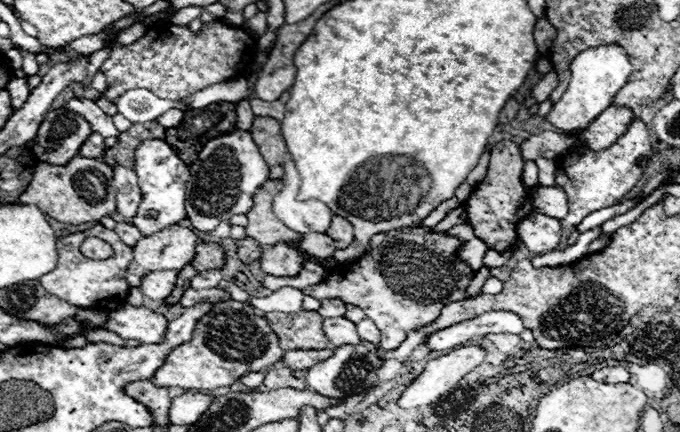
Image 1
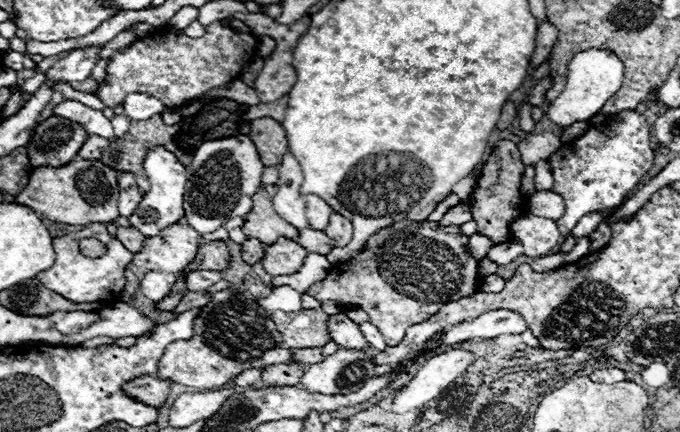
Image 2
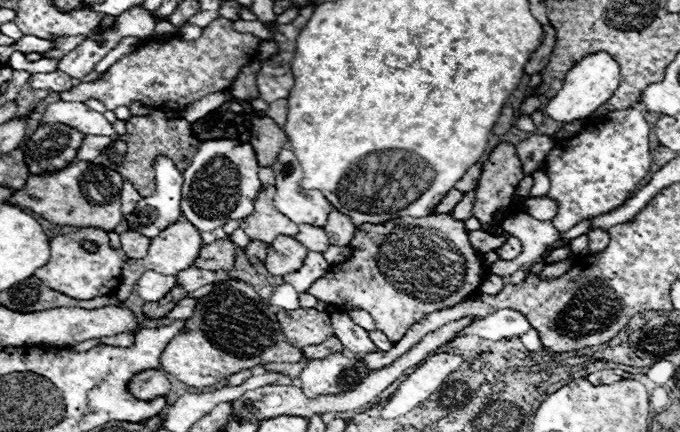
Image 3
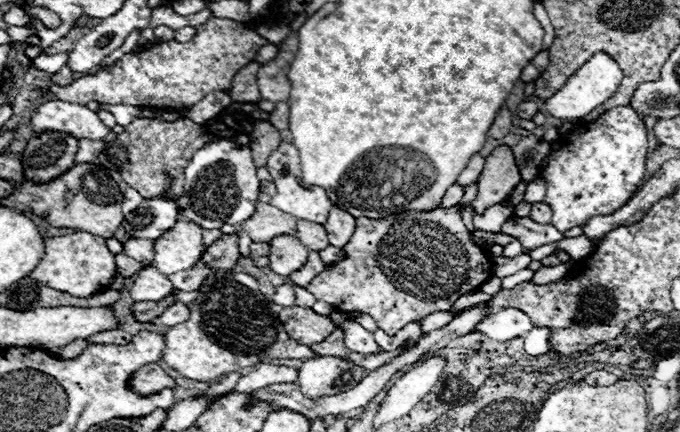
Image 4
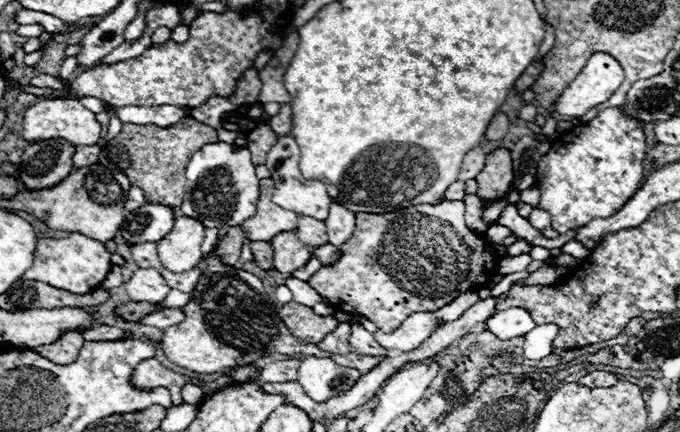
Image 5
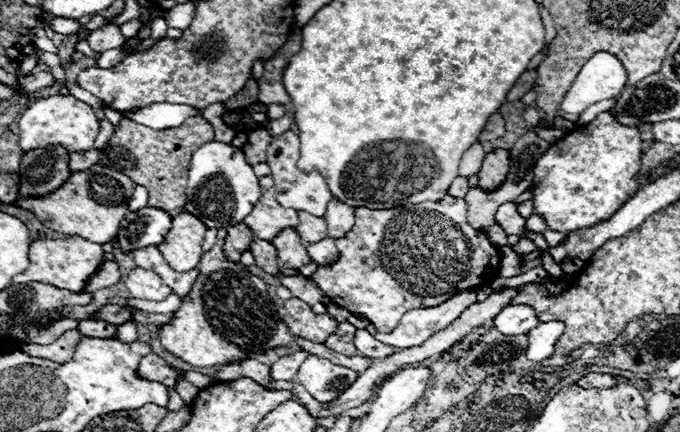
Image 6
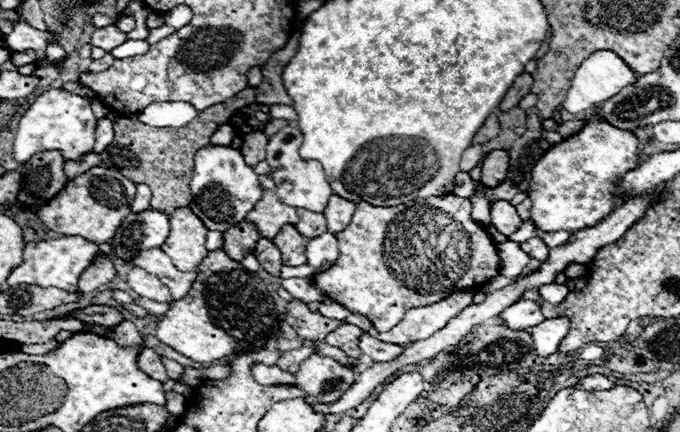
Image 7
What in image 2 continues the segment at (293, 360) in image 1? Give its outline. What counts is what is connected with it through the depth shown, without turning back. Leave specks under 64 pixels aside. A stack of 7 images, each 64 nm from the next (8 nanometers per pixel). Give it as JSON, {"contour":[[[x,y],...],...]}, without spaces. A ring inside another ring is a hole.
{"contour":[[[330,342],[324,348],[298,348],[298,350],[292,350],[292,358],[298,364],[316,364],[316,362],[324,360],[326,356],[330,356],[332,352],[336,352],[336,350],[338,350],[338,346],[334,342]]]}

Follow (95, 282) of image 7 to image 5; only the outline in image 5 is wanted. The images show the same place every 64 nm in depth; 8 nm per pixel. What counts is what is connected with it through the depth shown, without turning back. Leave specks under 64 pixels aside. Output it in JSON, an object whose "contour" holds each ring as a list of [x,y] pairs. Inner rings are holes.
{"contour":[[[112,266],[112,270],[108,272],[108,276],[106,276],[104,284],[100,284],[100,288],[106,288],[106,290],[110,290],[110,288],[118,288],[118,286],[122,286],[122,284],[124,284],[122,270],[120,270],[118,266]]]}

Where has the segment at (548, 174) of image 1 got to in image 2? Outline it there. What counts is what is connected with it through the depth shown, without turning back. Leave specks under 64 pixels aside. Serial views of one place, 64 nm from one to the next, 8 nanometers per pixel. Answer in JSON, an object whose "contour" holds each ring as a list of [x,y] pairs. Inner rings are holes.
{"contour":[[[548,162],[534,164],[536,168],[536,190],[550,190],[552,188],[552,166]]]}

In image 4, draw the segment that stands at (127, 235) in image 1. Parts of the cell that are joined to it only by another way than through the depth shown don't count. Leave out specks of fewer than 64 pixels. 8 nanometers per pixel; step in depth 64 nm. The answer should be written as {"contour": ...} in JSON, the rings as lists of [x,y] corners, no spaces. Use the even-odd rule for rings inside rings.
{"contour":[[[128,238],[124,242],[124,254],[148,264],[152,260],[152,252],[154,252],[154,242],[152,240],[136,240],[136,238]]]}

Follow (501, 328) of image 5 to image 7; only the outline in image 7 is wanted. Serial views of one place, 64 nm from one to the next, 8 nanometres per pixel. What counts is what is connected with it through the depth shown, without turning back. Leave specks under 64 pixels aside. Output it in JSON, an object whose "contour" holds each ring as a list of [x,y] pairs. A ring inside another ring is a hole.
{"contour":[[[532,300],[514,302],[500,314],[500,318],[510,330],[526,330],[544,322],[544,316],[540,314],[540,306]]]}

